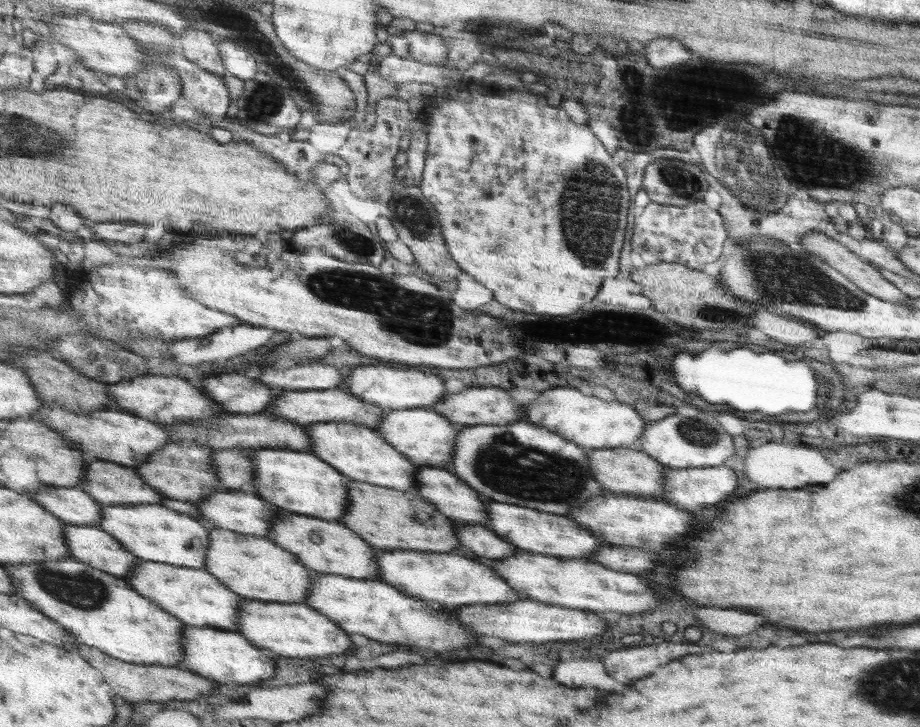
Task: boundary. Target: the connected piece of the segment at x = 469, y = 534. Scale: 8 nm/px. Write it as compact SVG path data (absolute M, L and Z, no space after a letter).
M458 521L455 534L460 540L460 548L474 552L481 559L510 558L520 551L516 545L508 542L506 537L500 537L476 523Z

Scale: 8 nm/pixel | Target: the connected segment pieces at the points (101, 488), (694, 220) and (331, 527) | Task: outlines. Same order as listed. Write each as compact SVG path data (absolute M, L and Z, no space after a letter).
M106 460L90 462L86 480L80 487L100 503L110 505L158 504L167 497L151 486L137 468Z
M703 200L685 207L651 202L636 215L631 250L638 252L647 265L680 263L702 271L706 264L720 258L726 238L728 236L722 226L722 216Z
M282 510L273 530L266 538L296 555L300 563L309 569L325 574L347 576L354 579L376 579L378 576L378 556L384 550L378 550L352 529L336 521L327 521L320 517L299 515Z

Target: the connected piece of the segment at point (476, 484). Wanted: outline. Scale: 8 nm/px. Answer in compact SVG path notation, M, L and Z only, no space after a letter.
M522 420L504 426L496 424L466 426L468 428L460 430L460 435L456 438L453 460L445 468L476 489L484 499L564 515L580 508L586 500L609 494L607 488L597 482L586 450L580 448L576 441L566 439L552 429L546 429L544 425L535 425Z

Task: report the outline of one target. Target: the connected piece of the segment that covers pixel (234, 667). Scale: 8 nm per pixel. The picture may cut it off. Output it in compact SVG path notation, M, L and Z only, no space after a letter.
M187 625L184 632L186 652L182 667L203 674L222 684L240 682L254 684L260 680L270 680L276 674L276 654L258 647L250 639L240 635L240 631L227 629L200 628Z

